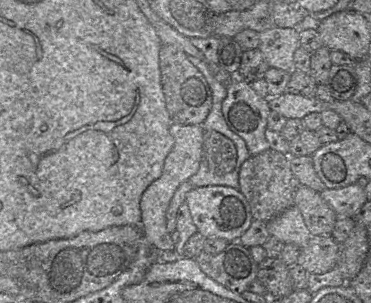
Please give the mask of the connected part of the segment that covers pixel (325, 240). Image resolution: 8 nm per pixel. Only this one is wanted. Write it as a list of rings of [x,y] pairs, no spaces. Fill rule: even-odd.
[[[331,235],[312,236],[308,243],[300,248],[297,265],[309,274],[322,274],[332,270],[338,260],[340,244]]]

